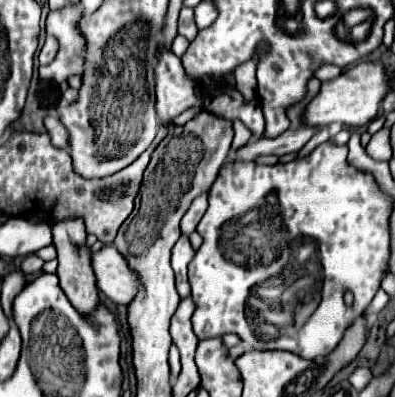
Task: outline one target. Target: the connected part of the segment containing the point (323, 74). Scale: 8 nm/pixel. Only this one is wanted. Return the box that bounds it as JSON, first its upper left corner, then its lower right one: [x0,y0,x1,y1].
[315,65,341,83]

